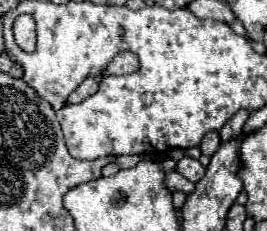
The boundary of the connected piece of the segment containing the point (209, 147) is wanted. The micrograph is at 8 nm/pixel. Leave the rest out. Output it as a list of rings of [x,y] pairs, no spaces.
[[[216,130],[216,132],[208,132],[208,136],[204,136],[204,140],[200,144],[200,150],[202,150],[202,154],[212,156],[218,150],[218,146],[220,146],[220,134]]]

